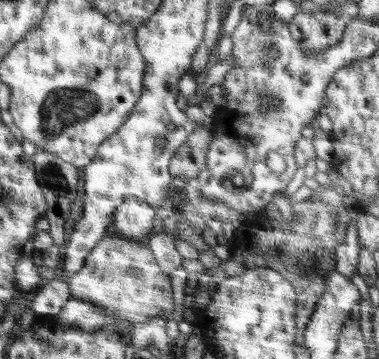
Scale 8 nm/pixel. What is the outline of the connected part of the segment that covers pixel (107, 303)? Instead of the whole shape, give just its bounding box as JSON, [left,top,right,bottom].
[69,235,175,327]

